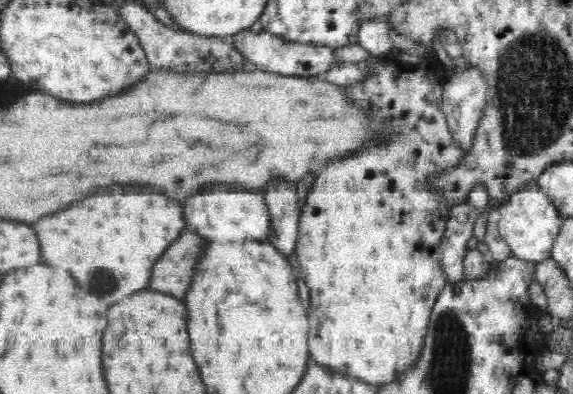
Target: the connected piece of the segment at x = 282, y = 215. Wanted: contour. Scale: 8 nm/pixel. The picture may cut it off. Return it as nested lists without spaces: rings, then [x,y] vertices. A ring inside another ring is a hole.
[[[270,184],[262,193],[272,216],[272,231],[267,241],[288,259],[296,249],[301,217],[296,184]]]

